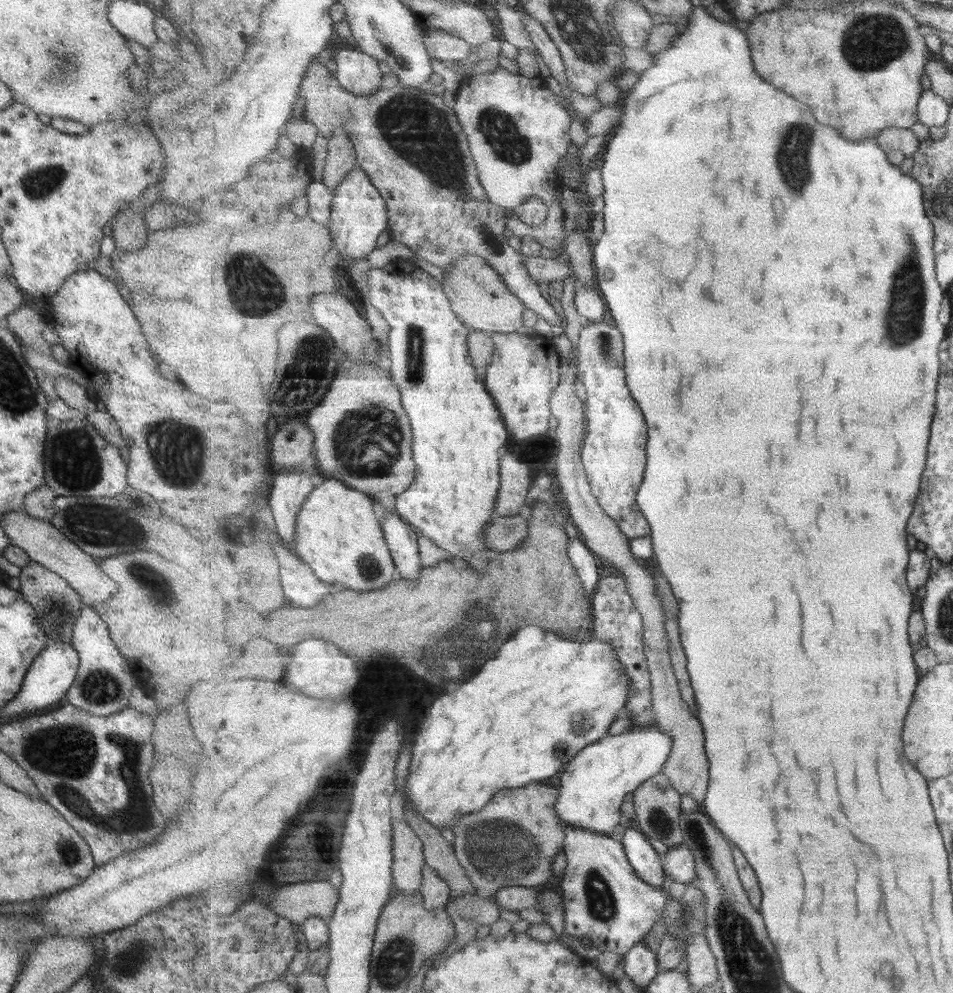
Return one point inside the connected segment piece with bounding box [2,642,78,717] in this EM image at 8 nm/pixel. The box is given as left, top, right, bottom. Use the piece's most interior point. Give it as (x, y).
(48, 678)

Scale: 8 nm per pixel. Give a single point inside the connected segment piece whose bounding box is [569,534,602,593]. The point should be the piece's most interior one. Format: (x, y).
(584, 559)

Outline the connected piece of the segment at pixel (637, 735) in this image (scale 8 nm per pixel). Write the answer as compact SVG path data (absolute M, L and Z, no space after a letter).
M652 724L635 725L629 731L607 736L587 746L563 770L560 777L560 797L556 802L557 815L567 825L618 837L622 831L619 820L625 797L662 772L672 753L673 744L675 741L671 734L665 734L657 724Z

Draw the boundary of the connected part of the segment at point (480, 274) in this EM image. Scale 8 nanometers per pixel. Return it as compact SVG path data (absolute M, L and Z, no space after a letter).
M481 255L458 256L444 273L444 291L452 302L452 309L471 330L475 328L475 331L510 334L523 326L524 302L512 293L508 283Z

